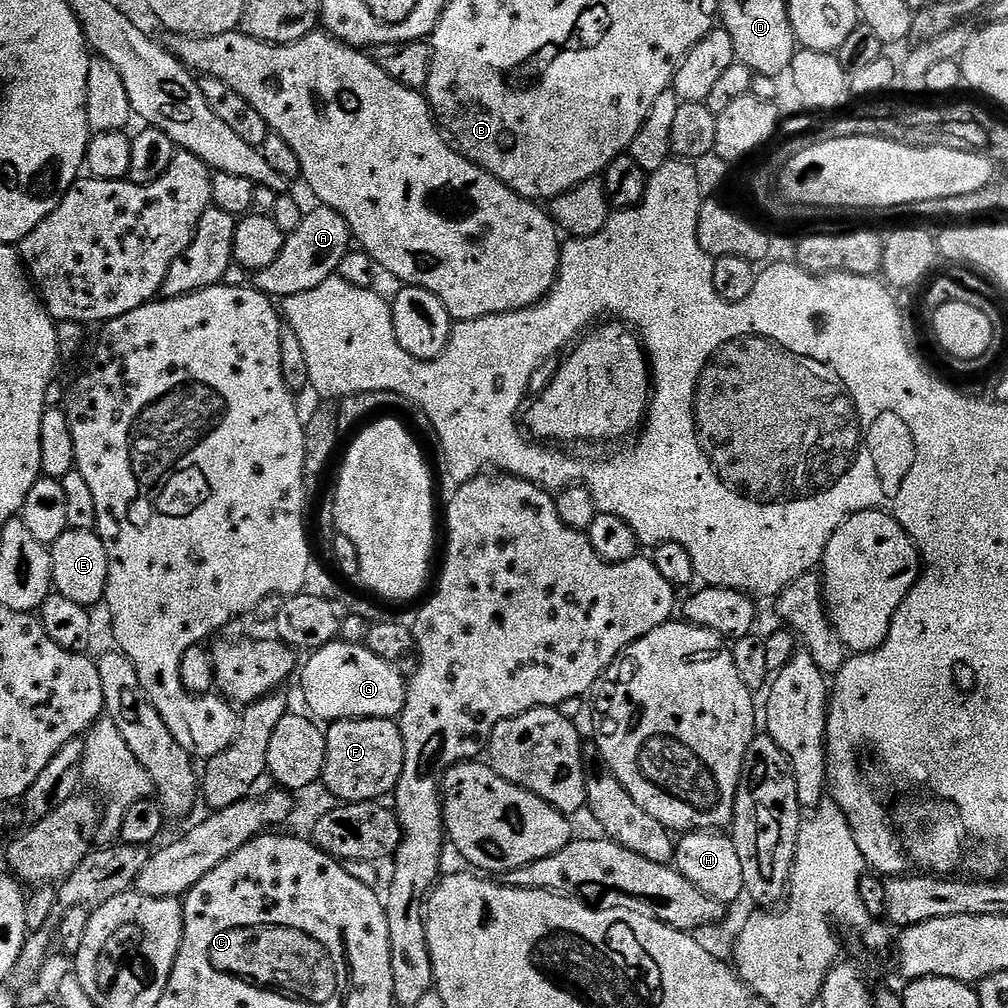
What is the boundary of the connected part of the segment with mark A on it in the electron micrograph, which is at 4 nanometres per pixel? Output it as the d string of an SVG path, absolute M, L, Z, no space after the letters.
M316 206L313 212L309 211L305 215L298 230L285 235L284 245L278 258L274 258L270 266L261 268L255 273L254 286L269 298L283 298L302 294L306 290L314 290L314 286L322 286L322 282L337 275L342 258L350 251L353 244L348 223L334 210Z

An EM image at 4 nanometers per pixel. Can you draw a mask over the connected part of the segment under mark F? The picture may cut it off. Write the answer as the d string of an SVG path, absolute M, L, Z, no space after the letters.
M337 720L329 723L324 737L326 742L326 762L322 784L328 787L332 796L337 796L337 801L357 804L363 800L379 801L384 795L395 793L396 783L402 774L404 765L404 743L400 733L399 723L390 720Z

